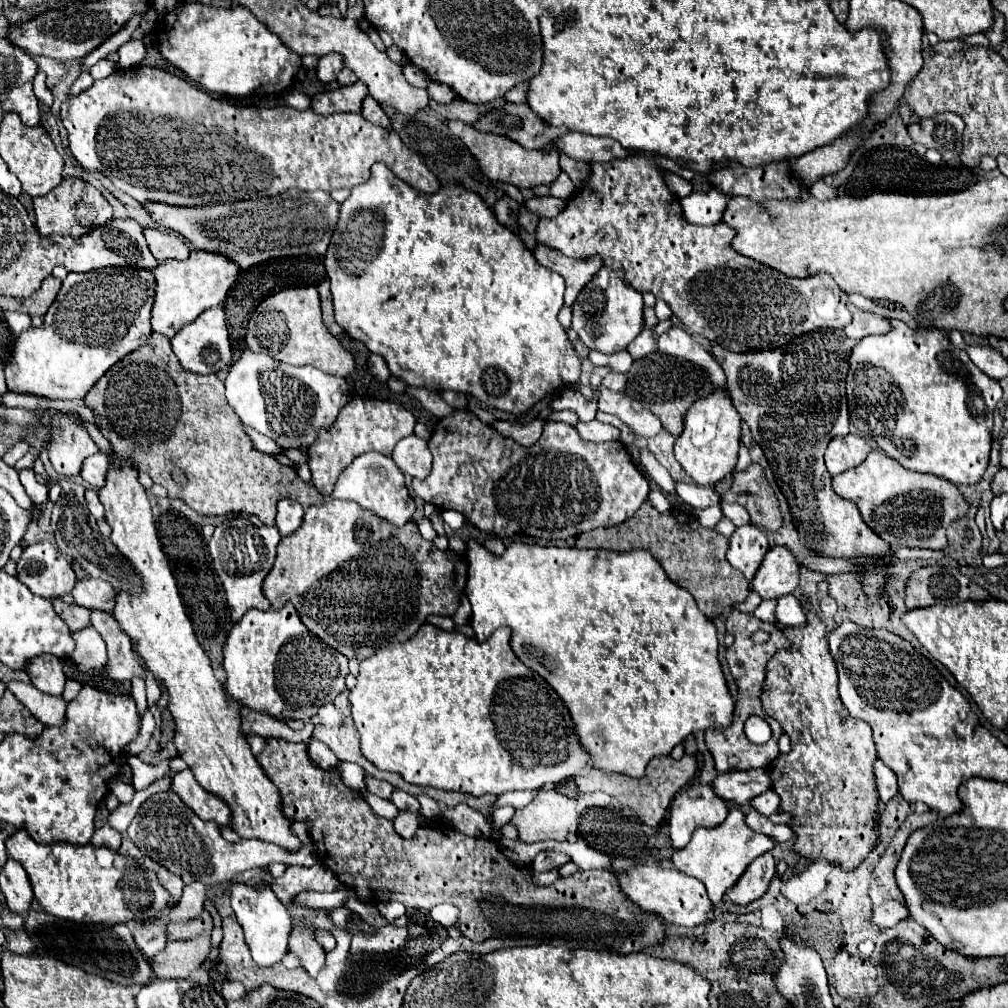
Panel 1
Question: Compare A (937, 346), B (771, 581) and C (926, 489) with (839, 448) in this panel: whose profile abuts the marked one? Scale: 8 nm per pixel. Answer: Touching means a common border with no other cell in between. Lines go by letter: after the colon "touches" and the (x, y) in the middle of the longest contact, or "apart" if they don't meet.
A: touches (861, 435)
B: apart
C: touches (854, 466)

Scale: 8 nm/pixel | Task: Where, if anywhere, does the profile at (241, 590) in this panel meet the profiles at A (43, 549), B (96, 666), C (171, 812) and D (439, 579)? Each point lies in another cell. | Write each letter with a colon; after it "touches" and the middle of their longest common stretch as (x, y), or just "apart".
A: apart
B: apart
C: apart
D: touches (267, 574)

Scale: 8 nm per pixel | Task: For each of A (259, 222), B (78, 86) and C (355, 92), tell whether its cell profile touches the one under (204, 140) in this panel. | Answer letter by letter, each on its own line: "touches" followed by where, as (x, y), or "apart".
A: touches (237, 201)
B: touches (83, 90)
C: touches (333, 113)

